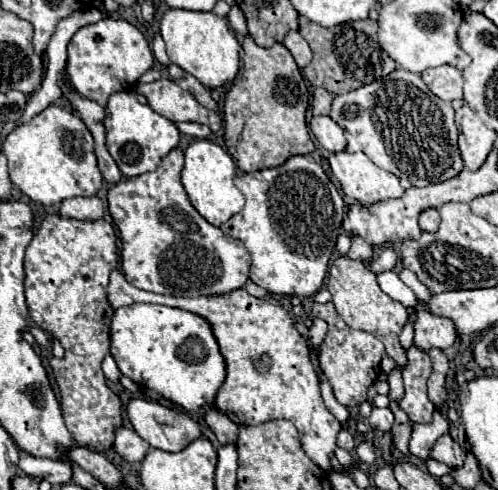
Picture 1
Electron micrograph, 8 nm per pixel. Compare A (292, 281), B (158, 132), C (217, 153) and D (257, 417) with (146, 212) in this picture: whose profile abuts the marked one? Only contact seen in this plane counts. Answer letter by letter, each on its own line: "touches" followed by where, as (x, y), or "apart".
A: touches (243, 246)
B: touches (152, 170)
C: touches (188, 196)
D: touches (172, 294)

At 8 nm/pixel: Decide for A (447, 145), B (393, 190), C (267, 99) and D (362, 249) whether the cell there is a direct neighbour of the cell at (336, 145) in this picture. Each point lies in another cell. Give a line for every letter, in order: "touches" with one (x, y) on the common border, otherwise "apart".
A: touches (341, 128)
B: touches (336, 152)
C: touches (312, 134)
D: apart

